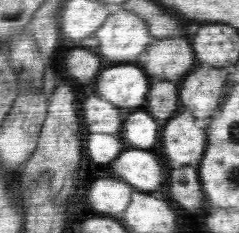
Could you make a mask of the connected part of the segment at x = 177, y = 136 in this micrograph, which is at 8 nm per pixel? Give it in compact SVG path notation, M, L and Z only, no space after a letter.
M181 110L171 118L161 131L161 145L167 165L175 167L199 166L206 153L207 131L195 125L195 116Z

